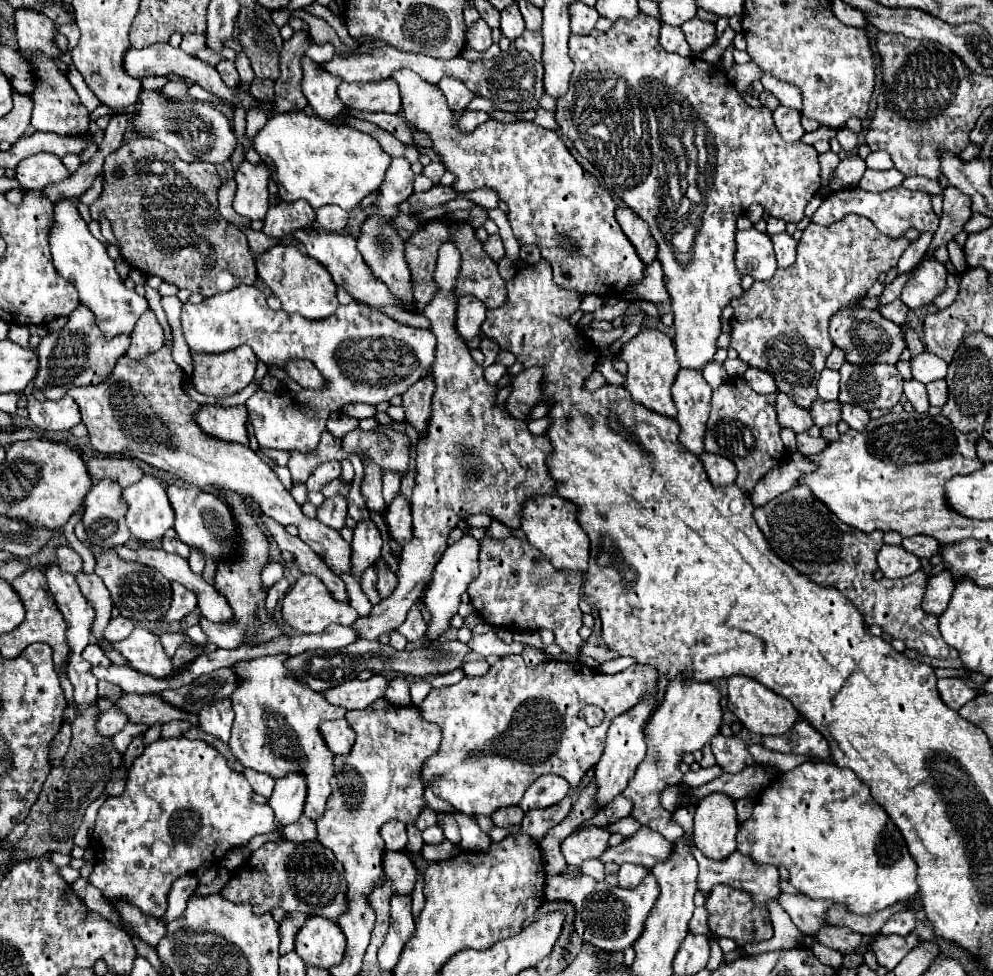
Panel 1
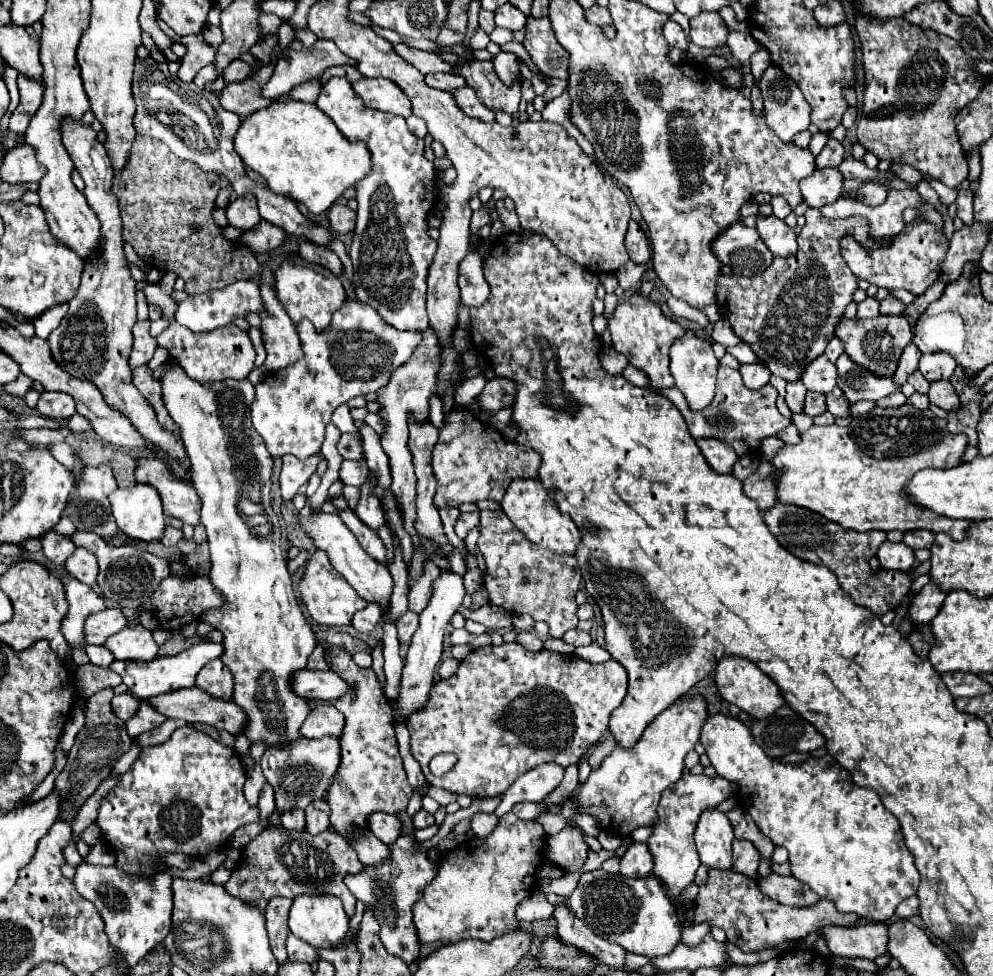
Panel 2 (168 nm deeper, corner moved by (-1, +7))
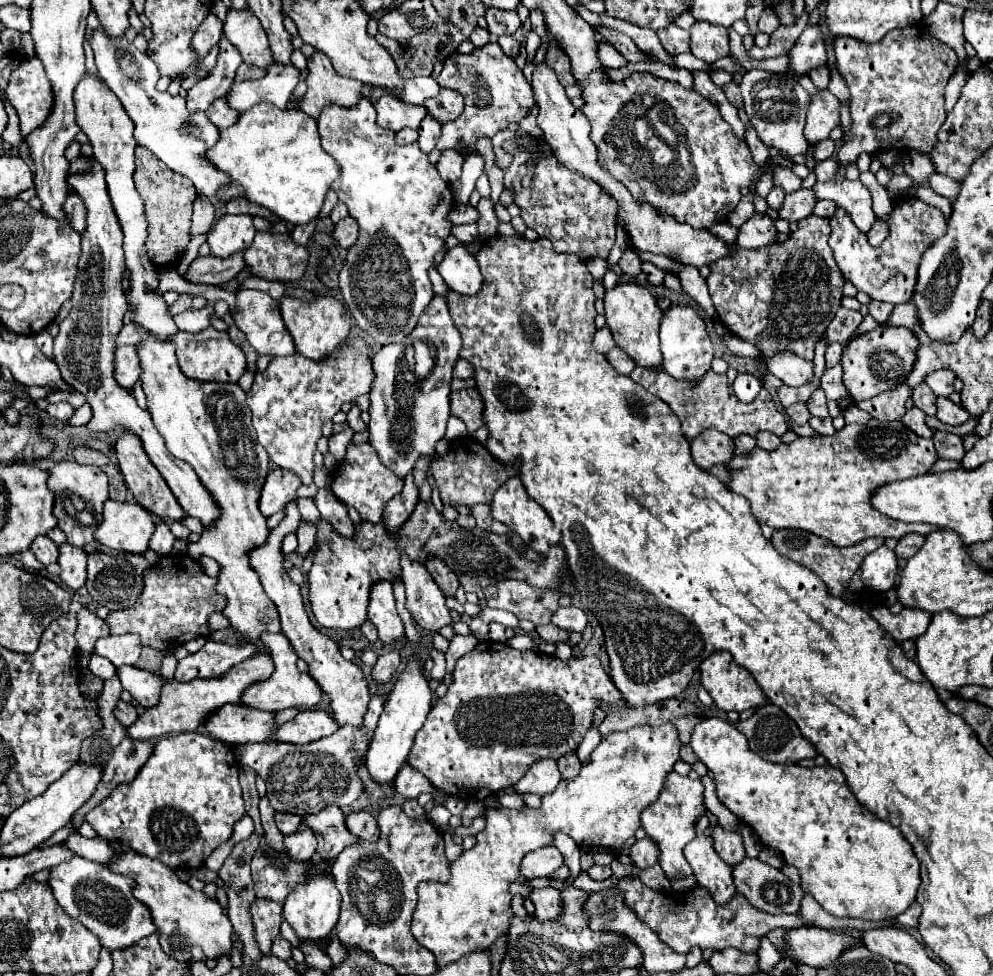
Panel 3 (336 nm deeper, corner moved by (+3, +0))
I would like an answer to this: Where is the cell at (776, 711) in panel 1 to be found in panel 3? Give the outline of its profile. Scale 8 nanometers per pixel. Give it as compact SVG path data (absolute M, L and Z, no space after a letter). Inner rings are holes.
M719 650L719 652L709 654L705 658L705 662L701 662L699 672L701 672L703 688L711 694L713 702L725 712L729 712L729 710L743 712L749 708L759 708L765 702L765 694L759 688L759 684L755 682L755 678L745 668L741 668L727 650Z

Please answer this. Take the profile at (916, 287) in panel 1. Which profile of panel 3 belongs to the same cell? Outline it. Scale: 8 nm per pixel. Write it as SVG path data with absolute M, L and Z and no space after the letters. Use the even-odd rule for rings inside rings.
M903 196L895 200L893 210L879 220L887 222L889 236L887 240L883 240L883 244L875 248L867 242L867 234L853 224L849 212L837 208L835 214L829 218L829 226L831 226L829 246L845 280L849 280L857 290L869 294L873 300L879 302L905 304L913 296L913 288L917 282L917 266L921 262L921 256L933 240L945 234L947 220L939 208L929 206L913 196Z

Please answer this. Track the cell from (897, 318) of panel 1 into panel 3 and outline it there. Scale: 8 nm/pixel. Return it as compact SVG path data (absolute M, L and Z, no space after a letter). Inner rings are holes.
M871 300L871 302L867 304L867 308L869 308L869 314L871 314L879 324L883 324L883 322L889 318L889 314L893 312L893 306L891 306L891 304L883 304L883 302L877 302L877 300Z

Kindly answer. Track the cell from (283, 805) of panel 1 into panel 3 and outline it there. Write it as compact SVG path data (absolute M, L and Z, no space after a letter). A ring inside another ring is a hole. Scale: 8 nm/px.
M381 696L371 698L369 710L363 718L363 726L359 728L341 726L335 734L309 742L305 746L285 744L277 740L261 744L239 744L235 748L237 760L251 766L267 782L267 798L277 812L305 816L315 814L331 804L339 808L349 808L363 794L363 784L357 776L357 770L373 738L377 720L383 712L383 702L385 698Z

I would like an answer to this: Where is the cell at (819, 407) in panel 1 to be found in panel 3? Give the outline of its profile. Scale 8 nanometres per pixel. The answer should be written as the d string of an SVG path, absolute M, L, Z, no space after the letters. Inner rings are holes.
M803 402L793 404L793 406L787 406L787 408L783 408L783 410L785 410L785 414L791 418L791 422L793 422L795 426L803 426L803 424L807 424L809 418L811 418L811 414L807 412L807 406L805 406Z

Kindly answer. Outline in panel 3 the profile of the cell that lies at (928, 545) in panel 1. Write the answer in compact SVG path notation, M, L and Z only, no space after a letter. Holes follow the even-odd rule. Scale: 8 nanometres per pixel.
M907 534L907 536L903 536L899 540L899 544L895 548L895 554L899 558L909 560L915 552L919 552L919 548L923 546L923 542L925 542L925 536L921 536L921 534Z

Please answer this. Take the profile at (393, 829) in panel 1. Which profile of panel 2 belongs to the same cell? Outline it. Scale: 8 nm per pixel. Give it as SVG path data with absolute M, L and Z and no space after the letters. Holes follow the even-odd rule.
M373 813L369 817L369 829L373 831L373 835L377 839L381 839L383 843L391 845L395 843L395 839L399 839L399 835L403 833L403 823L397 815L389 815L389 813Z

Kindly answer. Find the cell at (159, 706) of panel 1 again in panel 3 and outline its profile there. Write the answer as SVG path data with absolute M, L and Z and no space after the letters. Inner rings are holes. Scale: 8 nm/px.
M227 704L207 718L207 730L229 744L267 742L275 732L275 712Z

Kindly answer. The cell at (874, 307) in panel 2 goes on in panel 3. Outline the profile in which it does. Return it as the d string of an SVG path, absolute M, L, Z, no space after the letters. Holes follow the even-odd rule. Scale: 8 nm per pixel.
M839 308L835 318L831 320L831 324L827 326L825 334L823 334L823 340L827 344L831 342L839 342L839 344L845 344L847 338L855 332L855 328L861 324L863 316L861 312L855 312L855 310L847 310L847 308Z

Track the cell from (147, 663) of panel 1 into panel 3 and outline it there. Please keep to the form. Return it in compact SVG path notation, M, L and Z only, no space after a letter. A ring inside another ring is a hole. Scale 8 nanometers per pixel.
M109 634L107 638L99 638L99 642L95 642L93 652L107 658L117 668L125 664L131 666L139 660L141 642L139 642L139 636L135 634L121 634L121 636Z

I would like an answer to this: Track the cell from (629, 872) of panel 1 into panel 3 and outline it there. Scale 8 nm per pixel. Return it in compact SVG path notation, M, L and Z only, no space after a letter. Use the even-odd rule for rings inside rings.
M645 836L643 840L639 840L631 846L631 858L635 860L639 870L645 870L645 868L651 868L653 864L657 864L659 850L655 850L655 844L649 842L649 838Z

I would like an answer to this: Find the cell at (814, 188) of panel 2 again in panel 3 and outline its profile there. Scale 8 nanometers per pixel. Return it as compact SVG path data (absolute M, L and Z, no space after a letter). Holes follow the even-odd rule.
M797 190L793 194L787 194L783 206L779 208L779 218L787 222L799 222L813 212L815 202L817 198L813 190Z

